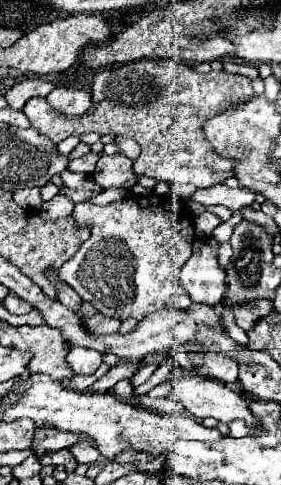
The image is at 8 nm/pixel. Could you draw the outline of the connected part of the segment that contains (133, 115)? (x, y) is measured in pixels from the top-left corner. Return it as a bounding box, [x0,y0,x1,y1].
[22,60,252,188]

